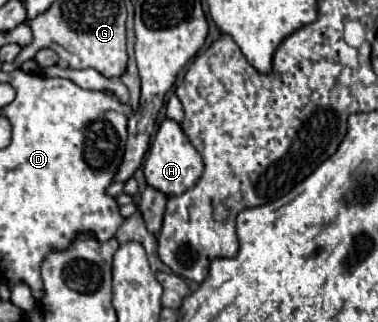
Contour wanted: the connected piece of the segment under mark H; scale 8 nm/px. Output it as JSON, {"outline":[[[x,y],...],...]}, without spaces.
{"outline":[[[165,119],[155,135],[155,141],[151,143],[143,171],[145,171],[145,179],[149,187],[165,193],[167,197],[175,197],[191,189],[197,183],[197,179],[203,175],[203,159],[185,137],[181,125],[171,119]]]}

